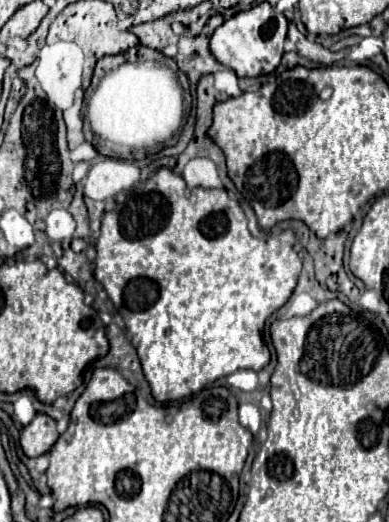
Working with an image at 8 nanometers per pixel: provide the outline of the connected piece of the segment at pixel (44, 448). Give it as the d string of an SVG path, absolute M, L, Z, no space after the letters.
M37 414L31 424L27 424L21 432L21 448L29 458L37 458L51 450L57 442L59 432L55 428L55 420L47 414Z

